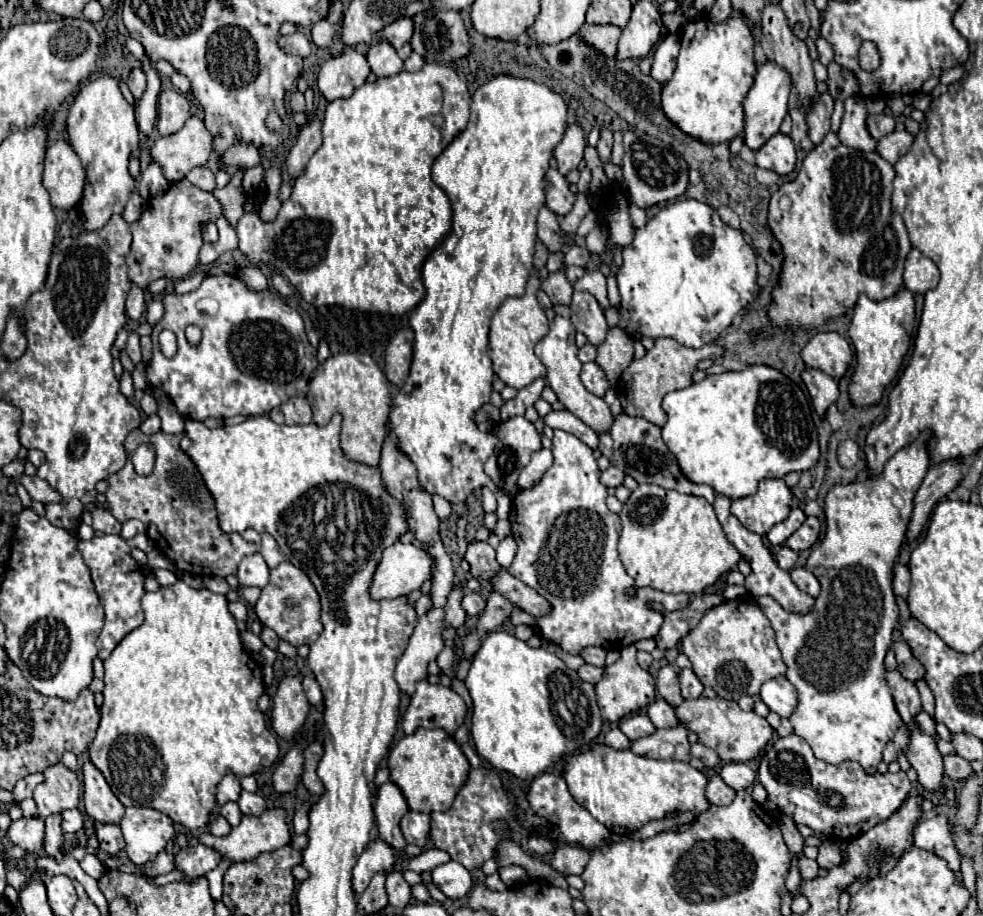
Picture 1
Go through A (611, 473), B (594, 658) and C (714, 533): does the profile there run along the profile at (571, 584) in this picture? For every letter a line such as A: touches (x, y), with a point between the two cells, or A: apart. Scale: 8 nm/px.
A: touches (601, 481)
B: touches (593, 646)
C: touches (632, 577)

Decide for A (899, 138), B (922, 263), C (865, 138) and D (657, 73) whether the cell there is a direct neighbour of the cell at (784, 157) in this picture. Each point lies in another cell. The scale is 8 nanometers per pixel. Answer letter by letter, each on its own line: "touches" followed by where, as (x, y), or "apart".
A: apart
B: apart
C: apart
D: apart

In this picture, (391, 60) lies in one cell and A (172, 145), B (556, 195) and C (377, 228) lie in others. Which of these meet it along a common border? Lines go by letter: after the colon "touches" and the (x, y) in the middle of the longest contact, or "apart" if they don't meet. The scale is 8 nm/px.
A: apart
B: apart
C: touches (391, 75)

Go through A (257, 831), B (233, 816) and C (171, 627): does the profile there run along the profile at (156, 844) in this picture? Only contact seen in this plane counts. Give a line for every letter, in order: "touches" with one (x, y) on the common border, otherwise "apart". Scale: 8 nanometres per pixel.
A: apart
B: apart
C: touches (154, 809)

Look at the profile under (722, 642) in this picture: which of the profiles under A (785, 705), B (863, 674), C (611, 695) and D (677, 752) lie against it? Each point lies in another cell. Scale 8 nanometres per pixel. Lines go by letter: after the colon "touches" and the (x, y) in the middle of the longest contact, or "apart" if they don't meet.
A: touches (768, 680)
B: touches (774, 633)
C: apart
D: apart

